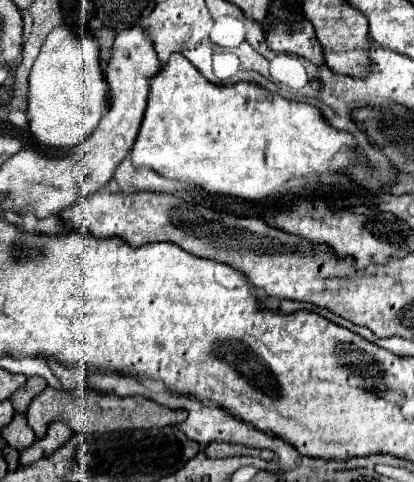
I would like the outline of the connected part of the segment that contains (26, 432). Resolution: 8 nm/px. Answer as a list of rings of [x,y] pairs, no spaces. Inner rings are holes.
[[[16,414],[12,422],[6,428],[2,428],[2,436],[16,450],[24,450],[34,442],[34,432],[28,428],[24,414]]]

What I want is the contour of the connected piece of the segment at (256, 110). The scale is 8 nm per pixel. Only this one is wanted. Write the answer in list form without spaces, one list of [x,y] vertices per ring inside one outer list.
[[[174,52],[170,62],[162,66],[162,72],[150,78],[148,104],[140,132],[130,150],[130,160],[136,168],[146,166],[164,178],[192,182],[208,194],[260,202],[290,192],[300,196],[324,194],[330,186],[320,180],[324,176],[348,178],[348,174],[360,166],[360,152],[354,134],[332,128],[316,106],[290,102],[278,94],[266,92],[266,88],[254,82],[236,82],[228,86],[212,84],[182,52]]]

